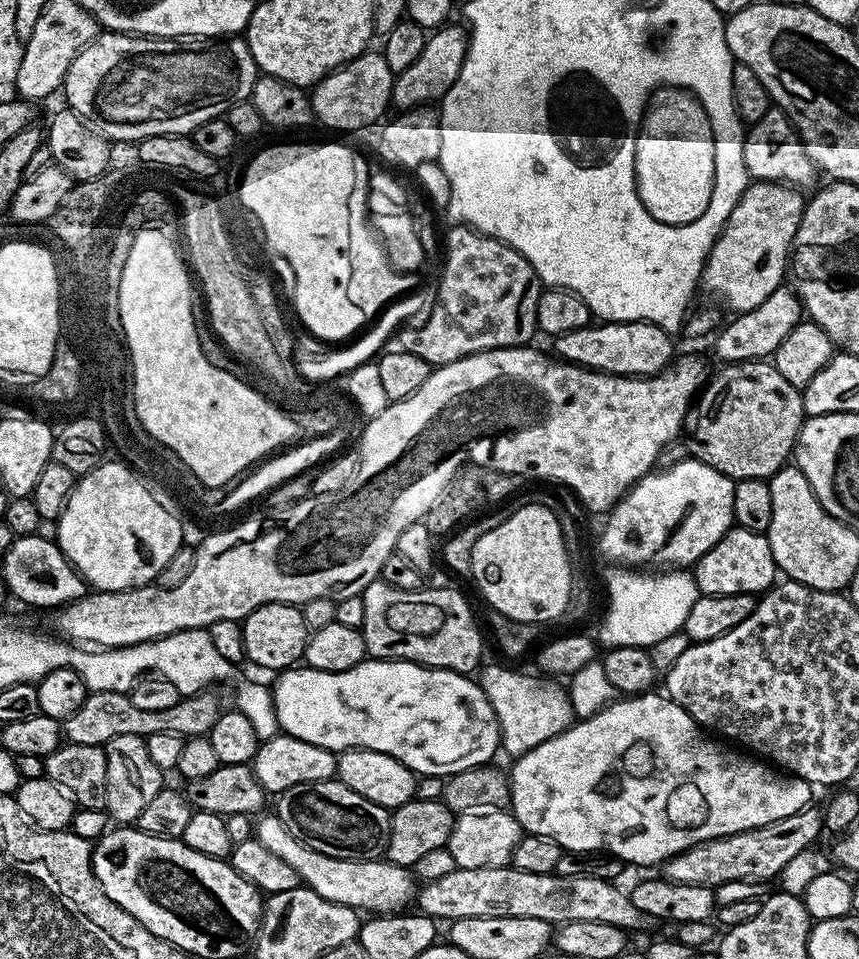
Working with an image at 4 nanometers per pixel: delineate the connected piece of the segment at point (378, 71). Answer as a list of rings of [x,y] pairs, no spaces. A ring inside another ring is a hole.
[[[366,50],[361,56],[354,57],[348,64],[342,65],[330,75],[317,80],[311,89],[312,115],[317,121],[321,120],[328,128],[337,128],[340,132],[352,132],[355,128],[364,128],[372,124],[387,108],[392,99],[392,82],[394,73],[386,66],[386,58],[379,51]]]

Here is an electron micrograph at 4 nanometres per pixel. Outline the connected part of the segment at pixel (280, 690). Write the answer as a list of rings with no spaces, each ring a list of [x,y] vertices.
[[[366,658],[358,666],[341,672],[327,672],[307,666],[293,666],[281,671],[276,684],[271,685],[272,702],[276,711],[276,718],[280,723],[280,732],[286,736],[293,736],[302,742],[310,742],[314,746],[329,748],[331,752],[341,753],[350,748],[365,748],[382,754],[390,754],[390,758],[398,758],[410,771],[420,776],[443,776],[445,778],[458,774],[462,770],[470,770],[479,764],[487,764],[493,759],[496,748],[501,747],[500,727],[496,721],[494,710],[486,698],[486,694],[480,689],[475,679],[469,678],[462,672],[451,672],[449,668],[426,668],[422,664],[411,664],[408,660],[378,660]]]

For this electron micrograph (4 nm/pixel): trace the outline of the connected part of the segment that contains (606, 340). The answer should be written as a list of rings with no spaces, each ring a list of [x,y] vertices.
[[[627,320],[591,324],[555,337],[553,344],[555,355],[565,363],[617,376],[653,376],[671,365],[675,357],[672,340],[673,335],[656,323]]]

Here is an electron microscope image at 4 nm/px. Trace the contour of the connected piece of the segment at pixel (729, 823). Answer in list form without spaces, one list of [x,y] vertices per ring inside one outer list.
[[[652,695],[617,698],[592,717],[577,719],[562,734],[511,761],[510,811],[525,833],[554,838],[561,849],[580,852],[576,854],[607,853],[628,866],[660,866],[690,846],[790,818],[813,803],[813,785],[801,776],[785,774],[771,763],[713,738],[668,695]]]

